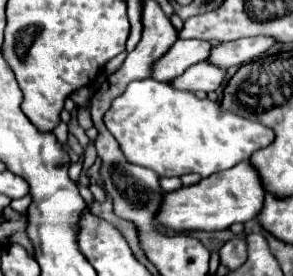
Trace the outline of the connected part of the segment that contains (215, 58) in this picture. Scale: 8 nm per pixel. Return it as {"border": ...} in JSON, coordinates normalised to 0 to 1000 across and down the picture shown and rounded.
{"border":[[[867,134],[867,141],[744,156],[724,170],[717,207],[703,221],[751,250],[778,250],[792,236],[812,243],[840,221],[860,221],[867,207],[887,207],[928,163],[935,163],[935,141],[922,141],[922,134]]]}

